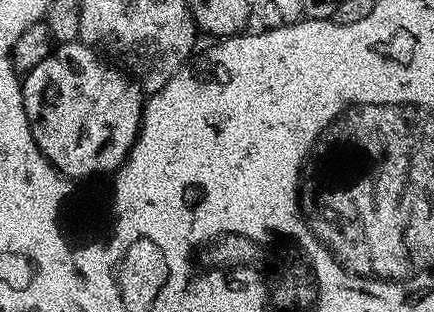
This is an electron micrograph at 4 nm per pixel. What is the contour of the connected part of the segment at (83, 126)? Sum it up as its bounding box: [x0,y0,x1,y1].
[22,41,144,181]

